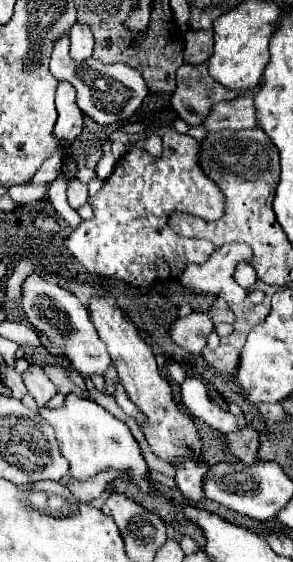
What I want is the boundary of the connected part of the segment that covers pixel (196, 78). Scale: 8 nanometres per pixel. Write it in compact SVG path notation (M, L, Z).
M183 64L177 70L177 88L171 96L171 106L189 126L199 126L211 106L221 100L237 98L241 92L231 92L219 86L207 72L207 64Z

